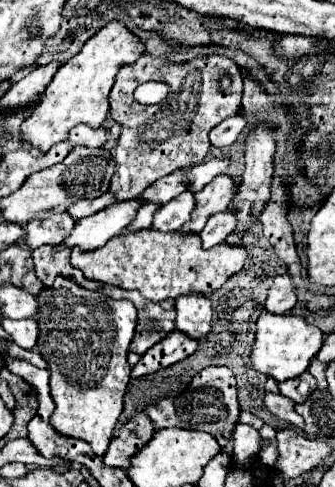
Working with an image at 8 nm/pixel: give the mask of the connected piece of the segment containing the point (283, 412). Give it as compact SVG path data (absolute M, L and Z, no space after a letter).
M265 391L263 403L265 403L265 407L267 407L273 415L277 415L279 419L291 423L295 429L303 429L303 417L295 411L295 407L293 407L295 403L293 403L293 401L287 401L287 397L283 397L283 395L279 395L279 393L269 393L269 391Z

